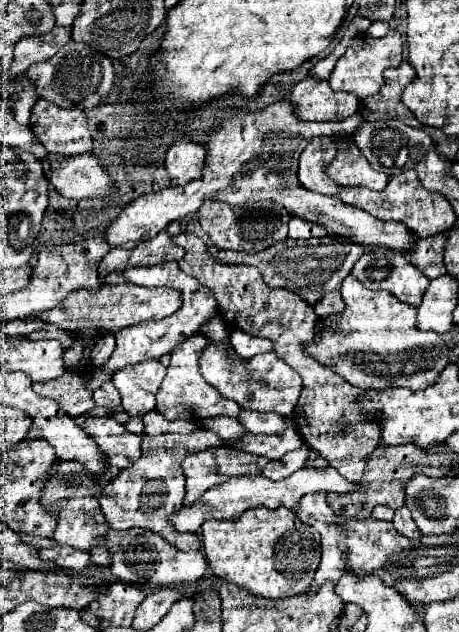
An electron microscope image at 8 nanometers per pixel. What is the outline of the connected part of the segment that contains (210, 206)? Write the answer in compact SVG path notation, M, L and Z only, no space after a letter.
M206 201L199 209L199 223L209 235L211 243L219 249L233 249L241 253L259 253L283 239L287 239L287 223L291 213L273 201L261 201L257 205L231 207L220 201Z

